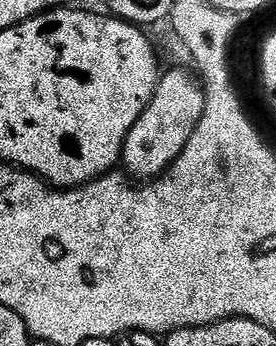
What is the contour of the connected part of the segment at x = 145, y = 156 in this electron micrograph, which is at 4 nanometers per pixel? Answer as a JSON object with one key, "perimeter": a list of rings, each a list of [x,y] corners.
{"perimeter":[[[170,69],[167,73],[165,70],[159,76],[152,103],[144,107],[144,115],[136,119],[122,145],[121,168],[139,182],[149,183],[162,176],[176,158],[183,156],[191,148],[192,131],[196,131],[204,115],[206,91],[203,82],[187,69]]]}

